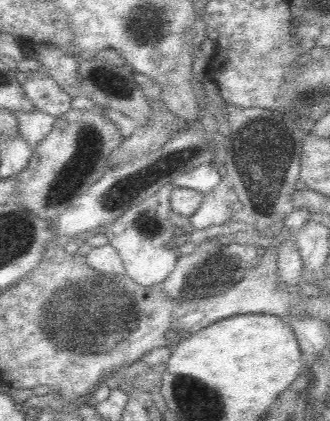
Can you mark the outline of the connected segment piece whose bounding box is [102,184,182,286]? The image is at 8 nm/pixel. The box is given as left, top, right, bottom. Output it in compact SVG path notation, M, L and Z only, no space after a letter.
M166 184L160 192L146 198L142 204L130 208L122 216L118 216L114 222L104 226L104 236L110 238L110 244L118 250L126 274L138 284L138 286L156 286L162 284L172 270L176 268L180 254L180 236L176 224L172 224L170 214L170 196L172 196L174 184Z

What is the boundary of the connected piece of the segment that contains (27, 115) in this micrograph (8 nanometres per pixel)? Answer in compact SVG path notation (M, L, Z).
M24 110L24 112L16 112L16 118L18 118L18 126L20 126L20 136L22 140L26 140L30 146L38 146L40 140L44 140L58 118L50 116L50 114L44 114L44 112L36 112L36 110Z

